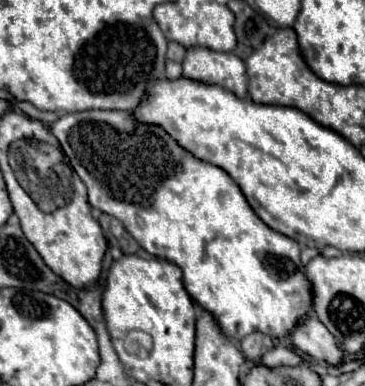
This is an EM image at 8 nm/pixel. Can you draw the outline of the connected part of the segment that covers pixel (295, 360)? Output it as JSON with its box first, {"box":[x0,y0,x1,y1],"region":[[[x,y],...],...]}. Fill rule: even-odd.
{"box":[263,346,307,368],"region":[[[275,346],[271,352],[267,352],[263,356],[263,364],[267,368],[279,368],[279,366],[301,366],[303,362],[307,362],[307,358],[301,358],[297,352],[283,348],[283,346]]]}

